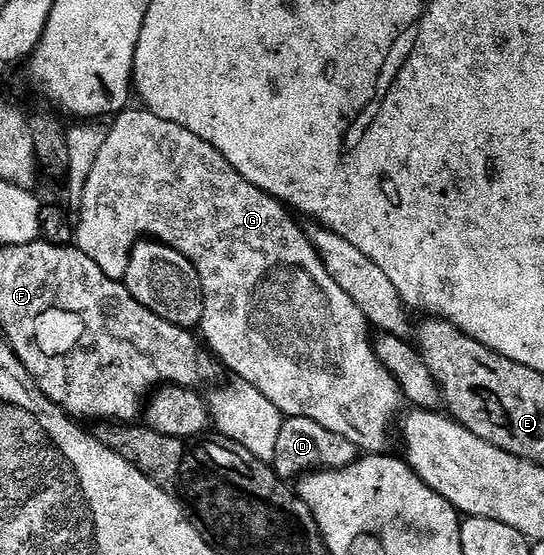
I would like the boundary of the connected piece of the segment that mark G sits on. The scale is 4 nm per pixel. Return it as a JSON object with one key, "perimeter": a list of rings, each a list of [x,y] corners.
{"perimeter":[[[127,109],[113,116],[108,141],[100,148],[100,153],[96,157],[96,165],[92,165],[92,173],[88,173],[88,181],[81,187],[80,195],[82,195],[82,216],[77,216],[76,219],[76,246],[79,251],[92,257],[107,277],[119,281],[125,280],[130,252],[139,243],[141,235],[173,247],[181,255],[192,260],[194,268],[202,277],[202,290],[206,300],[204,301],[204,317],[200,324],[200,335],[205,346],[225,366],[227,363],[238,374],[235,376],[241,382],[251,383],[253,387],[260,389],[260,393],[264,393],[264,397],[268,397],[268,401],[272,401],[272,405],[276,405],[276,409],[280,409],[283,416],[308,417],[312,421],[324,425],[324,429],[332,429],[332,433],[340,433],[342,437],[355,443],[359,452],[382,453],[389,448],[386,446],[390,443],[390,430],[393,427],[395,430],[396,420],[403,410],[402,388],[394,379],[393,373],[382,364],[380,357],[374,352],[372,334],[370,335],[370,331],[372,332],[370,320],[354,304],[354,299],[348,297],[348,293],[344,293],[344,289],[340,289],[340,285],[336,285],[332,273],[328,273],[321,255],[314,248],[309,234],[304,230],[304,227],[302,231],[301,225],[293,219],[295,216],[288,210],[287,204],[249,183],[215,147],[208,145],[208,141],[196,137],[196,133],[176,125],[170,119],[161,119],[156,113],[145,109],[139,109],[139,111]]]}

